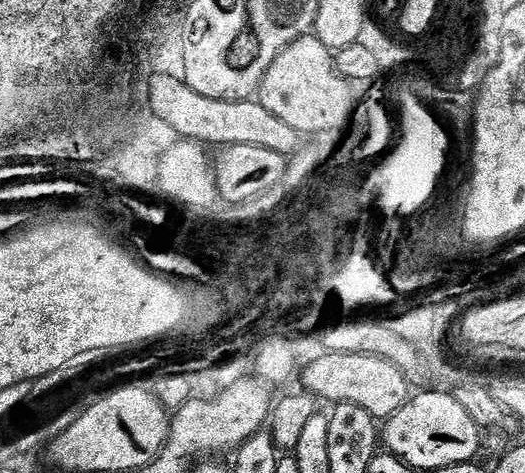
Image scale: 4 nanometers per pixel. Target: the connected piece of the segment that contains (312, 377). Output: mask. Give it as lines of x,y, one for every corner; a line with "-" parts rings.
322,352
319,355
319,358
307,368
306,384
304,384
305,389
313,393
319,400
327,398
330,404
340,402
356,404
368,411
375,420
385,420
391,418
412,397
411,383
406,381
406,377
400,372
400,368
396,368
396,364
392,364
388,360
377,358
374,354
334,354

